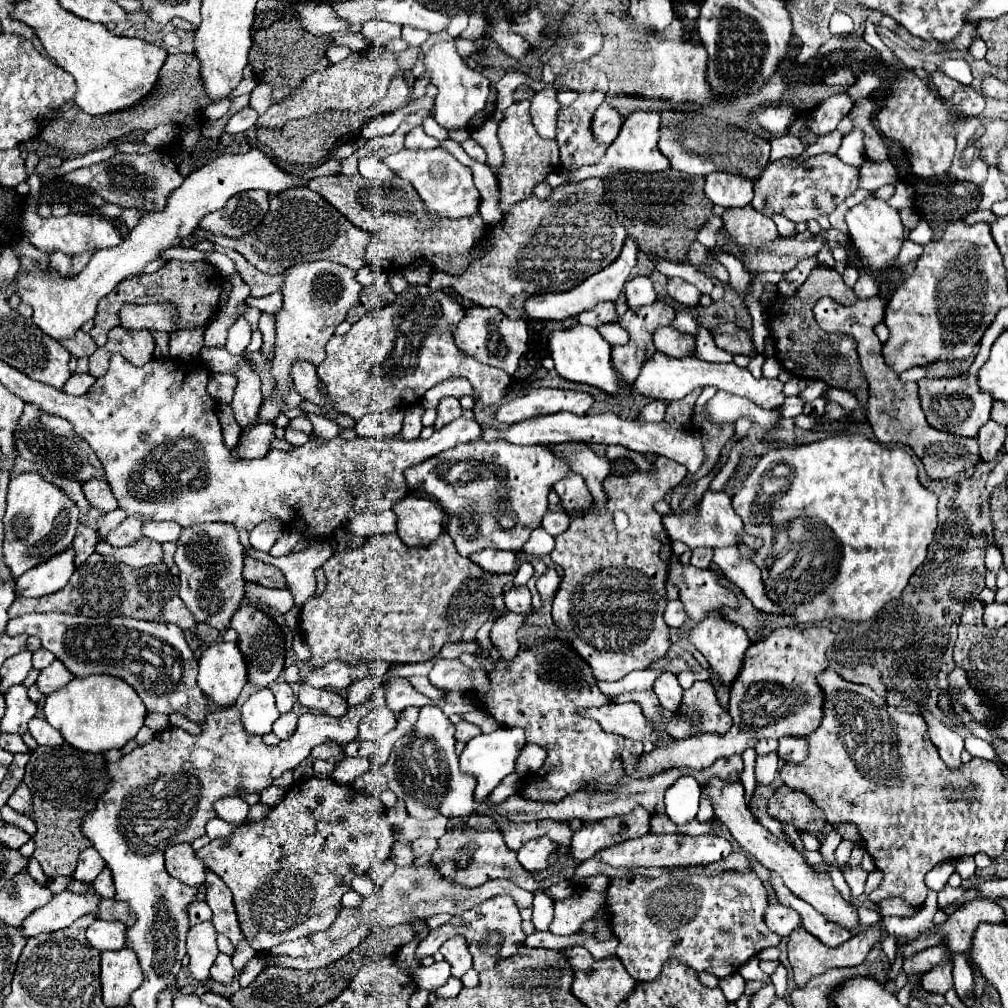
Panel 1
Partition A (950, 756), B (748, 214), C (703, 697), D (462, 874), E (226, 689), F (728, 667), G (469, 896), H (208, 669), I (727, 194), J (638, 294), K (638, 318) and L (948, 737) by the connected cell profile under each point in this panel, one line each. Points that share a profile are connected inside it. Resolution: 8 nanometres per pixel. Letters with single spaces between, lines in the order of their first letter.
A L
B
C
D
E H
F
G
I
J
K

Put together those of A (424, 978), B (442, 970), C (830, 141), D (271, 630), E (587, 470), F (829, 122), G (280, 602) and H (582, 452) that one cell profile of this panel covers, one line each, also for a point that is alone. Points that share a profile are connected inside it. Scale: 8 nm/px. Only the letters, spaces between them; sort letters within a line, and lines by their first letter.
A B
C
D
E H
F
G

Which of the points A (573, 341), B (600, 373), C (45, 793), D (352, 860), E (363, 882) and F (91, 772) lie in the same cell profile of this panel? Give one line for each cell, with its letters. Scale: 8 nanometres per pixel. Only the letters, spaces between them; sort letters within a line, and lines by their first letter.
A B
C F
D
E

